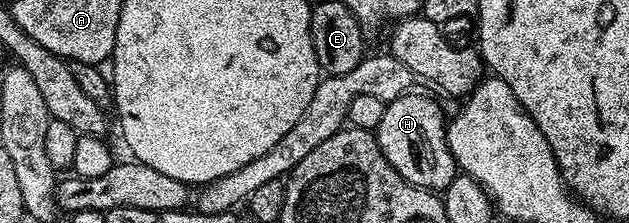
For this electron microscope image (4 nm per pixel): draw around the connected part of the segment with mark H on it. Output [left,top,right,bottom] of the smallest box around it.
[377,93,457,193]

